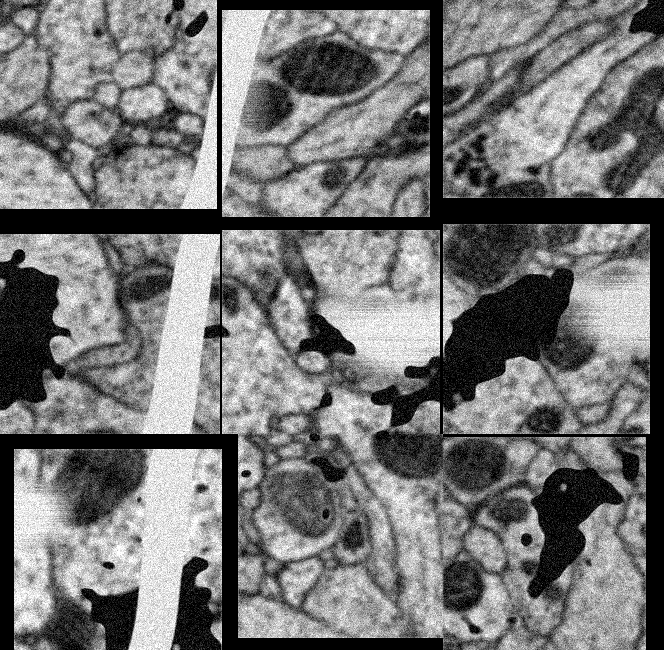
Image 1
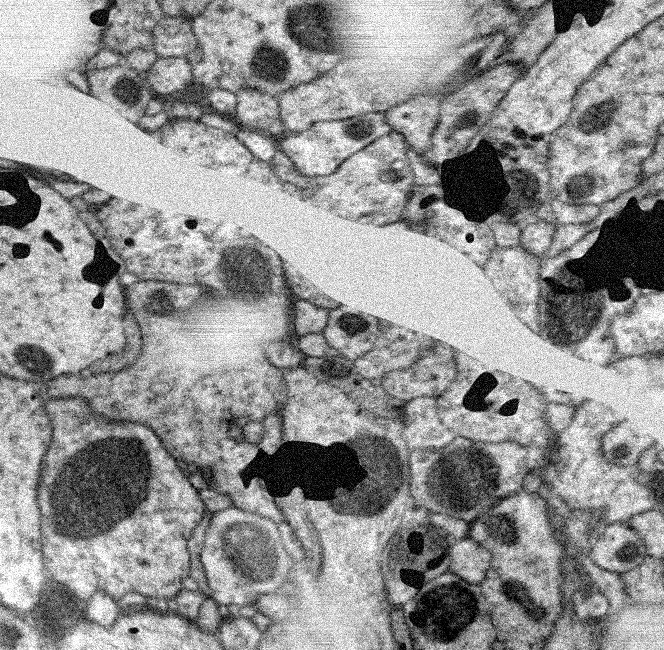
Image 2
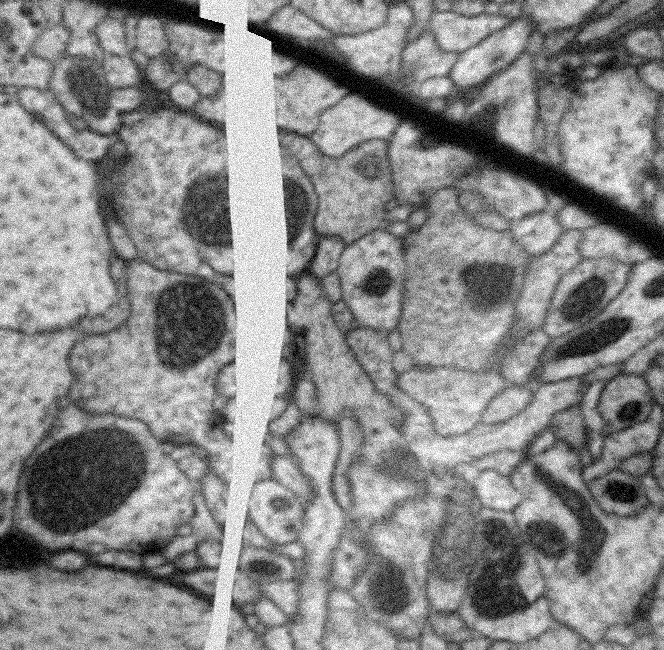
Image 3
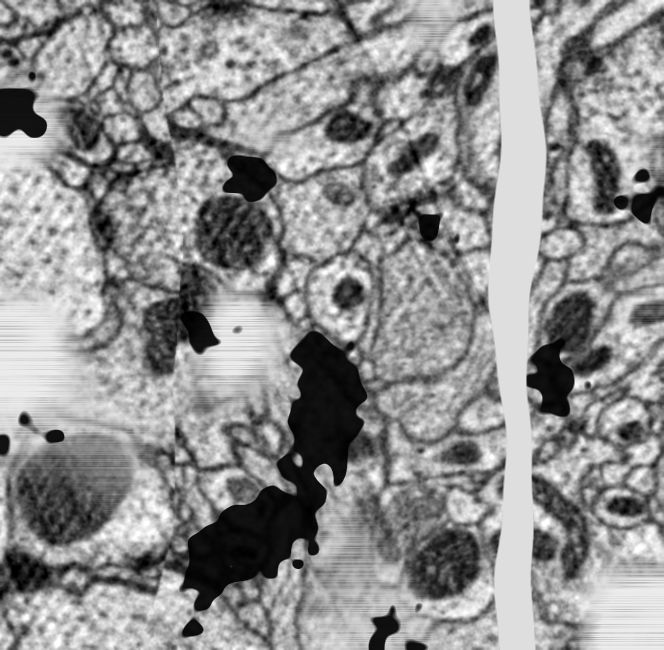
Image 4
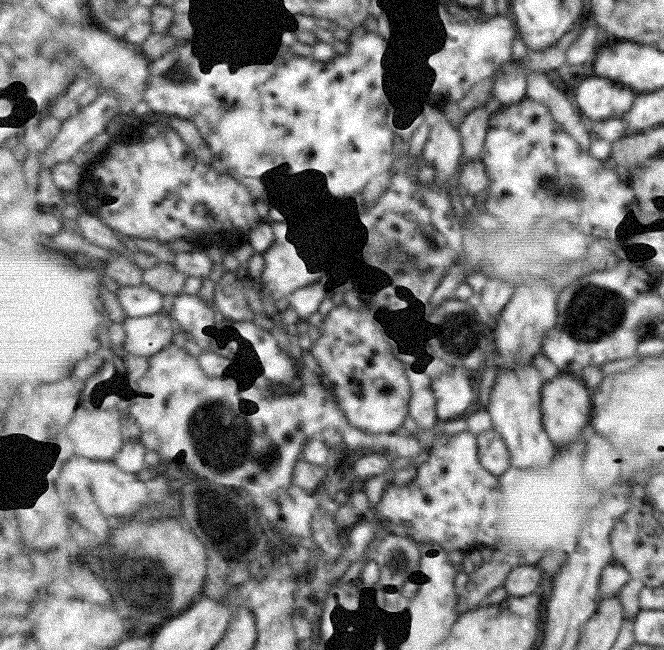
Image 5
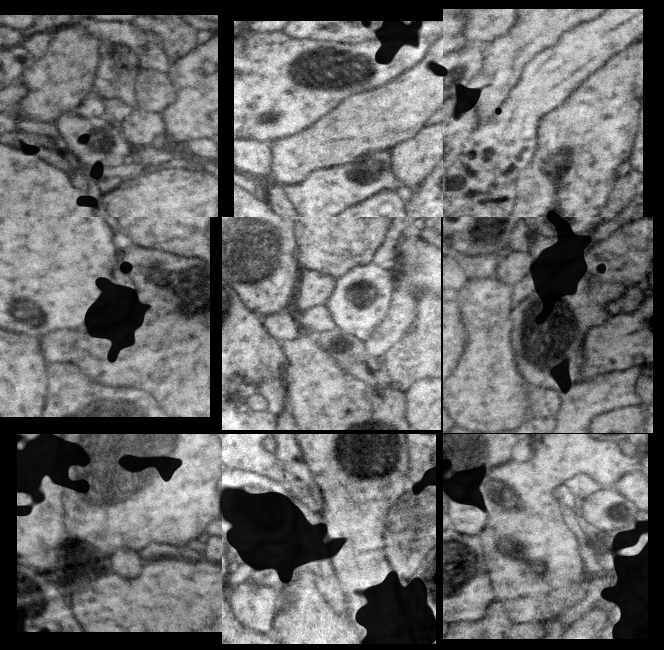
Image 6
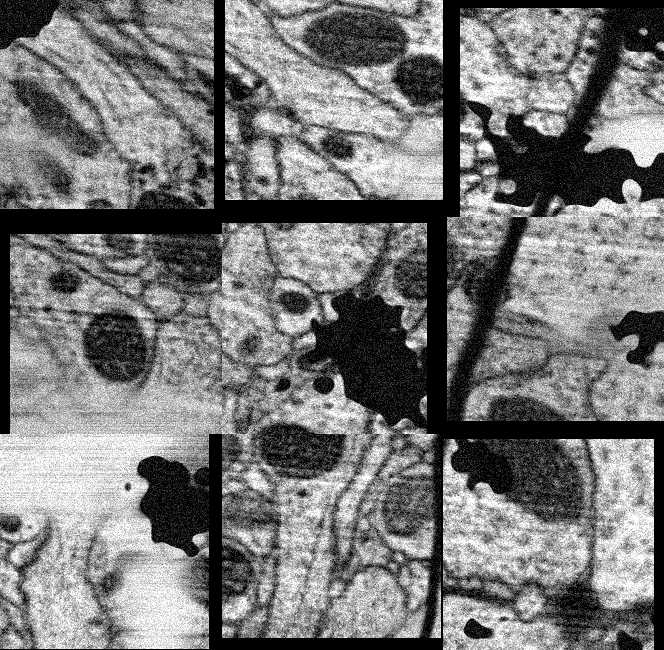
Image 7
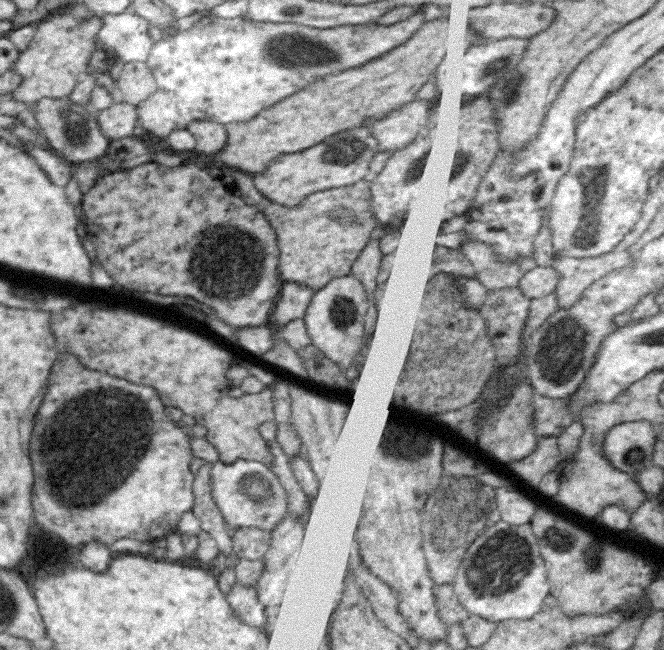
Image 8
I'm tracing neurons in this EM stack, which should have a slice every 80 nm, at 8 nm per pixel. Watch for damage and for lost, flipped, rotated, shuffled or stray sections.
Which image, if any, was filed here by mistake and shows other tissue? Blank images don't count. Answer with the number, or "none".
5

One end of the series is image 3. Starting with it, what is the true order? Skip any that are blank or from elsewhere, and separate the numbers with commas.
3, 4, 8, 6, 2, 7, 1

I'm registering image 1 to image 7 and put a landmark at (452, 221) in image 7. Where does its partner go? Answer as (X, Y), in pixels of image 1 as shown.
(250, 243)

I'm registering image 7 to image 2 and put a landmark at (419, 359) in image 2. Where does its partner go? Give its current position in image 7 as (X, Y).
(226, 343)

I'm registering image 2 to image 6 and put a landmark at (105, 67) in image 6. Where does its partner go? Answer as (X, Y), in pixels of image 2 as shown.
(126, 12)

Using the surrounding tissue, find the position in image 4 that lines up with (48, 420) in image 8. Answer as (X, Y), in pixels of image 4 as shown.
(30, 464)

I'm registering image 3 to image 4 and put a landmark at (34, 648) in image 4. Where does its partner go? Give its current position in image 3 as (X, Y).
(24, 639)

